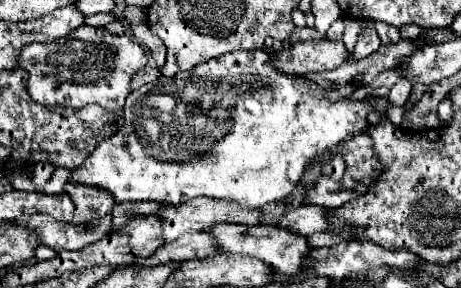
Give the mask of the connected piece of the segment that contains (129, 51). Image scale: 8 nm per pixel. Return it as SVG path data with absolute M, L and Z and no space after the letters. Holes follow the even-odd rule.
M81 25L73 33L45 45L25 45L19 55L19 67L29 73L27 93L33 101L45 107L71 107L83 109L85 105L99 105L109 111L121 113L129 95L131 75L145 67L145 49L127 35L115 35L103 27ZM53 81L71 83L73 89L53 89Z

